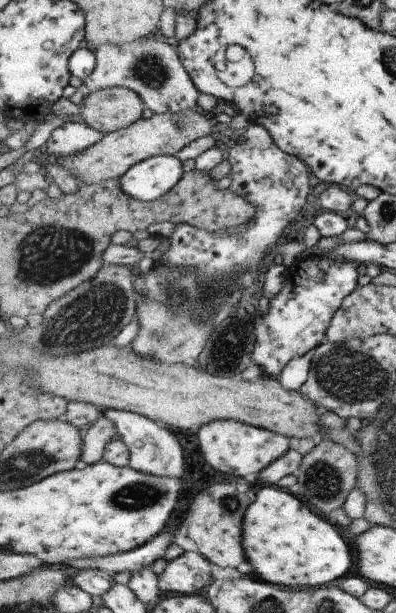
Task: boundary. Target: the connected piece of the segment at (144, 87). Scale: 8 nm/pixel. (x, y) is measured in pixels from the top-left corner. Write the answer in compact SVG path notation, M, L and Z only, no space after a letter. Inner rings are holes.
M159 33L126 45L104 44L94 53L96 67L84 78L83 87L88 92L111 87L125 87L134 90L154 113L180 113L187 109L197 109L201 91L184 67L174 40L163 39ZM139 41L139 42L138 42Z

